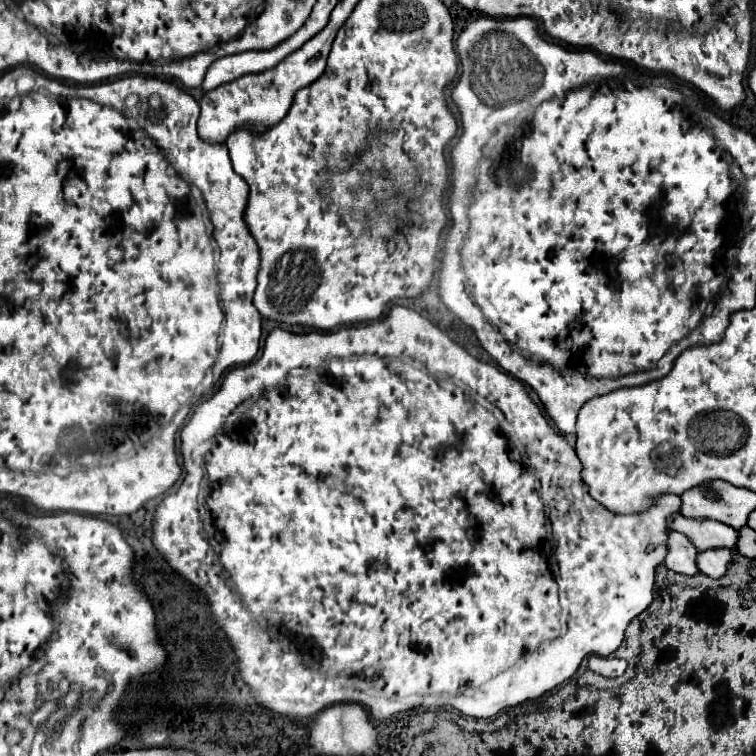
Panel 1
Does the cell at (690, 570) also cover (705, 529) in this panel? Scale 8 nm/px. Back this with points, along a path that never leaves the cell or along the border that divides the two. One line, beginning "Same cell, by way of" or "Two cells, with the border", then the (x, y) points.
Two cells, with the border (670, 531), (680, 532), (687, 536), (687, 538), (689, 538), (689, 540), (695, 545), (695, 548), (698, 550), (698, 552)

